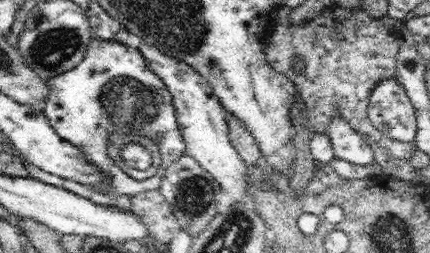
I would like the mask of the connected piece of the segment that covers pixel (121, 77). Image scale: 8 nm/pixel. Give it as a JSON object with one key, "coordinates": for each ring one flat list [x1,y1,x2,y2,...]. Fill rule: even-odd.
{"coordinates":[[94,37,90,41,90,47,88,47,84,59,76,67,50,78,47,80,47,84,50,93,41,107,46,119,62,139,80,148,84,152,86,160,100,170,100,175,104,176,104,187,100,192,113,193,113,195,130,195,132,197,140,192,158,189,167,169,179,157,185,155,185,143,175,118,176,110,174,110,170,90,166,89,166,84,164,84,162,78,146,65,146,60,139,49,132,48,128,44],[123,125,136,126,135,133,137,135,149,137,158,146,161,164,151,178,143,179,141,182,136,181,108,156,106,149,108,147,108,137,112,133,120,131,120,127]]}

